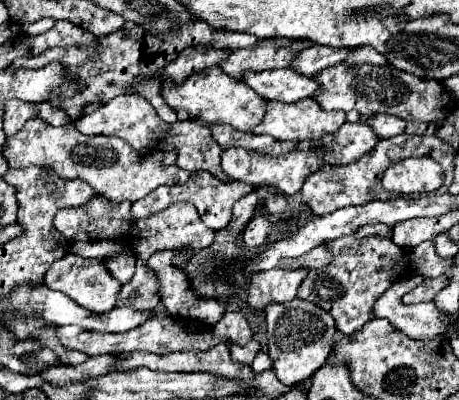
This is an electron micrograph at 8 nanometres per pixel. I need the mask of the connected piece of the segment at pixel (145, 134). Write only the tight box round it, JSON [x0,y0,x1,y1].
[76,94,228,182]

